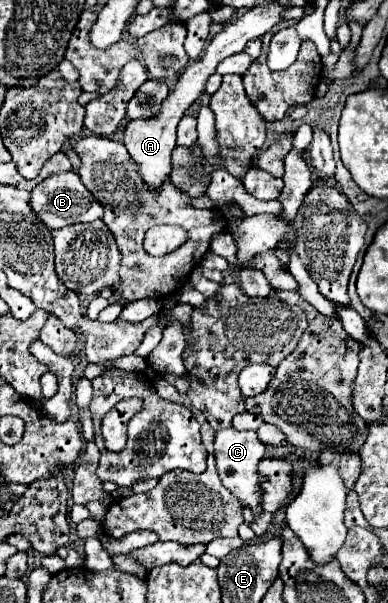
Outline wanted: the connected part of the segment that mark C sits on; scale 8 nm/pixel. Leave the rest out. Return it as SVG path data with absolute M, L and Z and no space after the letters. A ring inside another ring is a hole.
M226 428L216 432L214 438L216 466L222 484L240 500L242 506L250 508L256 516L262 514L262 486L258 482L258 462L264 458L264 444L258 440L254 430L240 432L236 428Z

